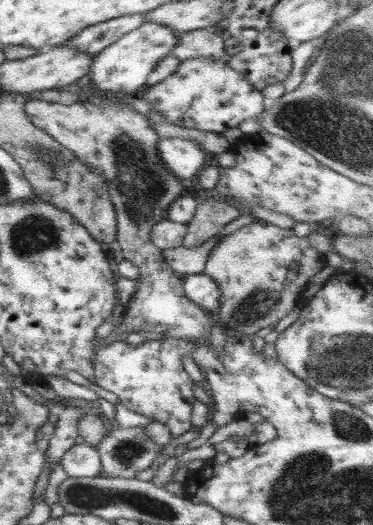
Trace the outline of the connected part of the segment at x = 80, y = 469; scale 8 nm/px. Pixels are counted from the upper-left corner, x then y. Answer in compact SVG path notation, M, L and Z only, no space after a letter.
M86 442L75 444L61 459L64 472L72 478L92 478L101 475L101 461L97 451Z

